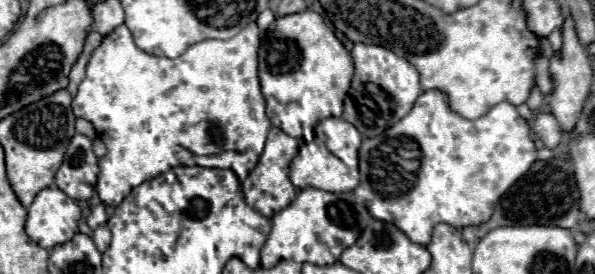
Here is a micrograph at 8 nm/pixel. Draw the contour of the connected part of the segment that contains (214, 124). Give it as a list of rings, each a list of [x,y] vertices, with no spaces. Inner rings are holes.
[[[124,24],[104,36],[92,52],[86,66],[86,80],[82,80],[72,100],[74,116],[92,122],[96,134],[108,148],[108,154],[98,160],[100,176],[96,192],[100,200],[108,206],[118,206],[138,184],[180,165],[229,169],[239,180],[247,178],[258,163],[272,126],[258,82],[258,46],[260,28],[256,24],[248,24],[230,40],[202,40],[178,58],[158,58],[140,50]]]

